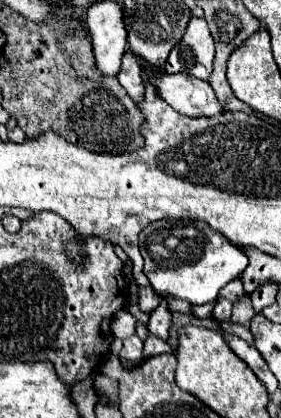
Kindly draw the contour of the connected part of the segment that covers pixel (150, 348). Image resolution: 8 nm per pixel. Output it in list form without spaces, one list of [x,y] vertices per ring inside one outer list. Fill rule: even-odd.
[[[149,334],[149,338],[145,340],[145,346],[143,346],[143,358],[147,356],[155,356],[155,354],[161,354],[161,352],[171,352],[171,348],[167,346],[167,342],[155,338],[153,334]]]

